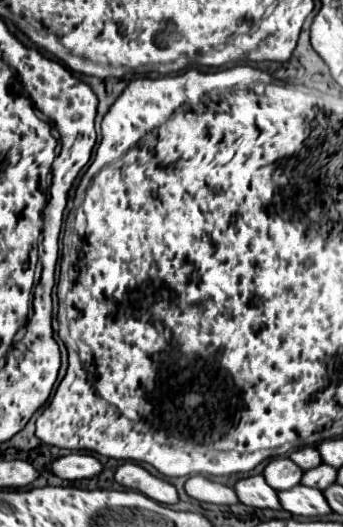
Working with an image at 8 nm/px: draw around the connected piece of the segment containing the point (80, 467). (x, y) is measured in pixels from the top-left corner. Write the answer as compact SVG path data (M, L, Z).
M71 453L67 457L61 457L51 463L51 471L67 481L79 481L79 479L91 479L103 473L103 463L91 455L79 455Z

